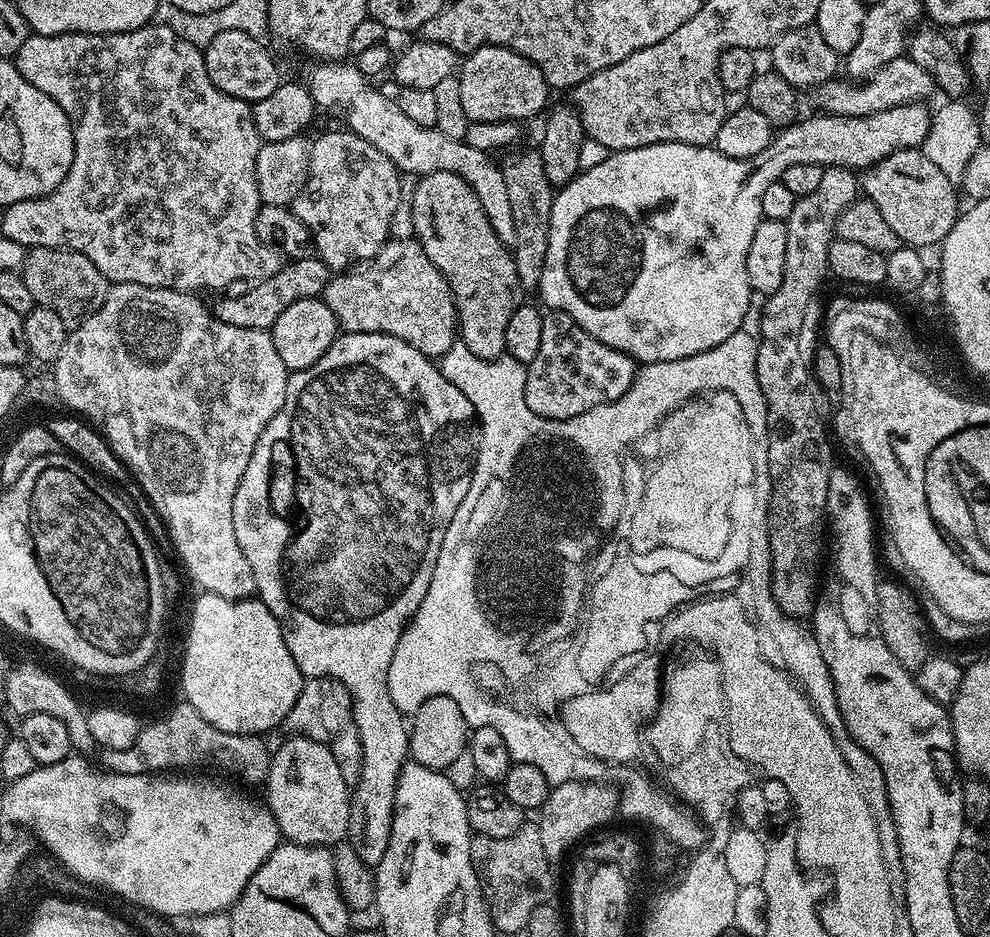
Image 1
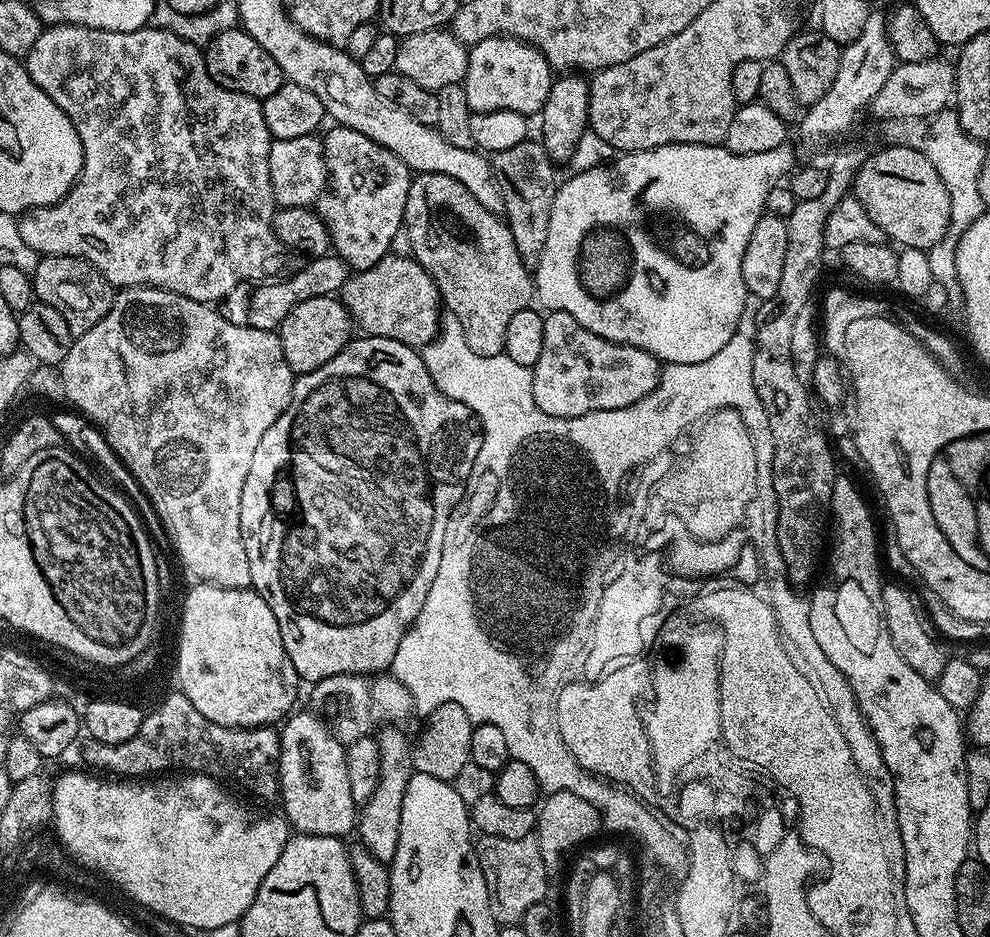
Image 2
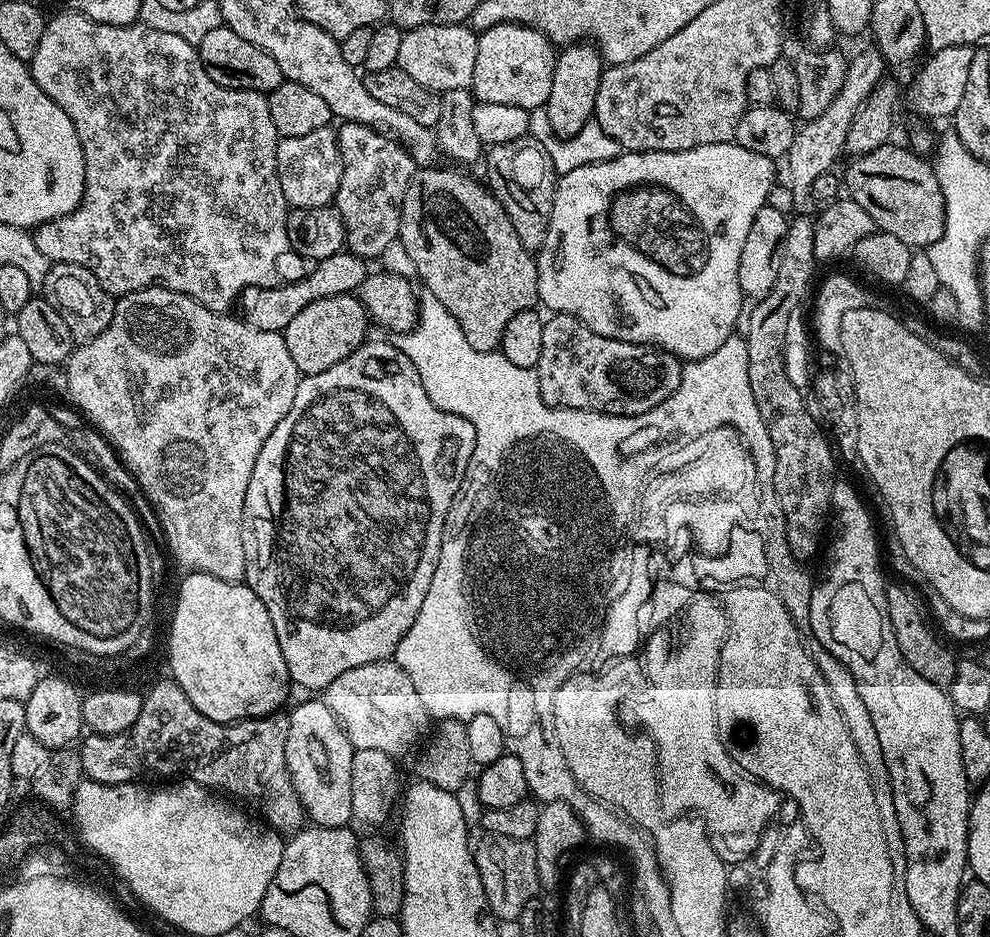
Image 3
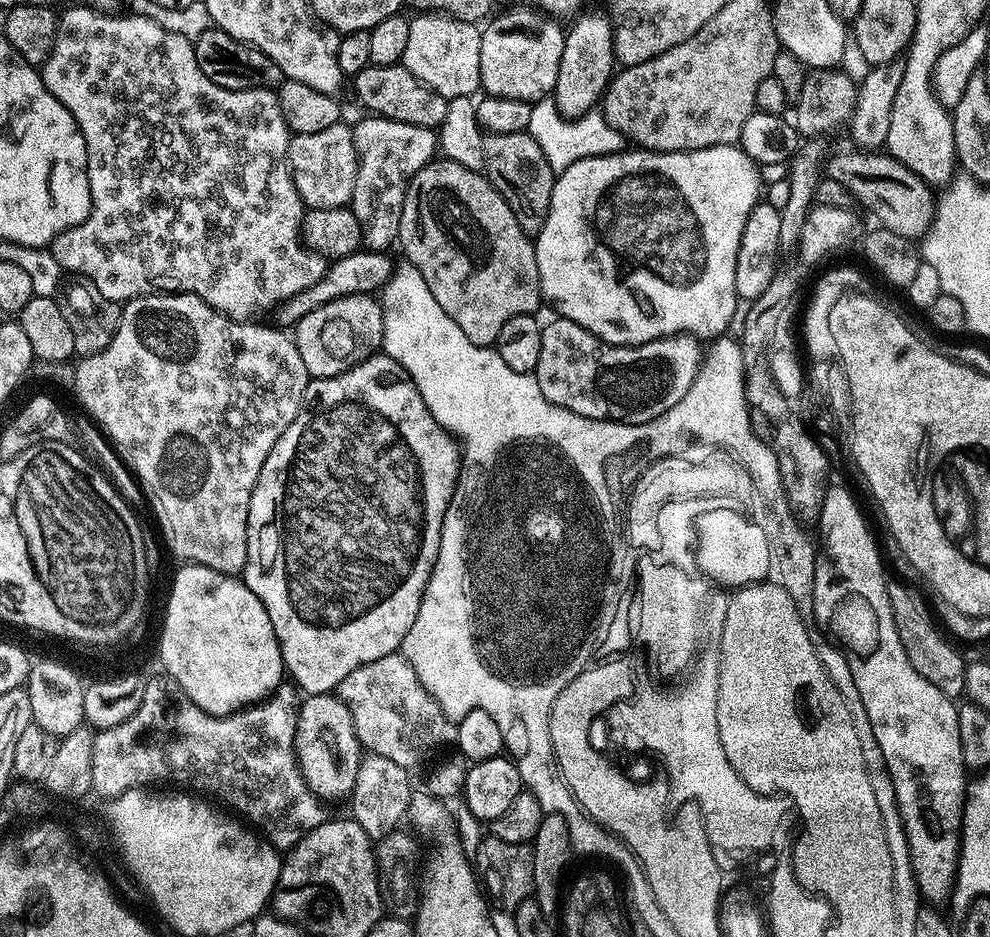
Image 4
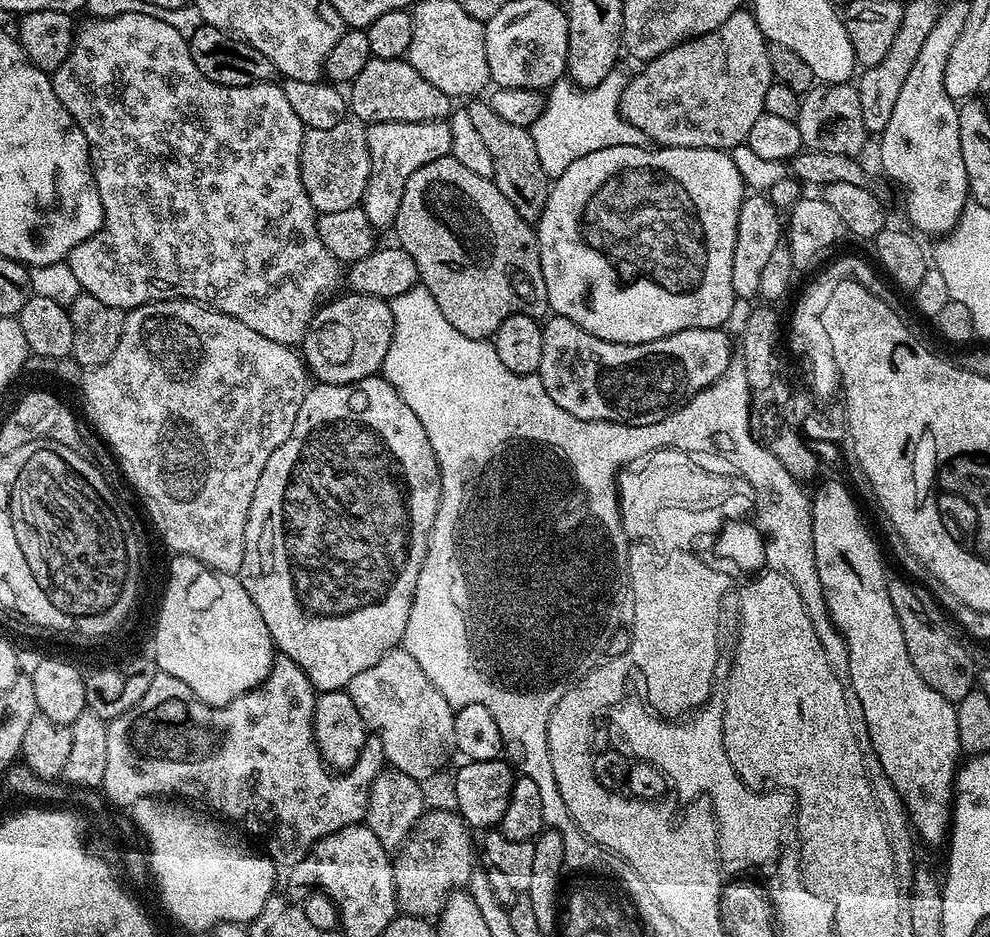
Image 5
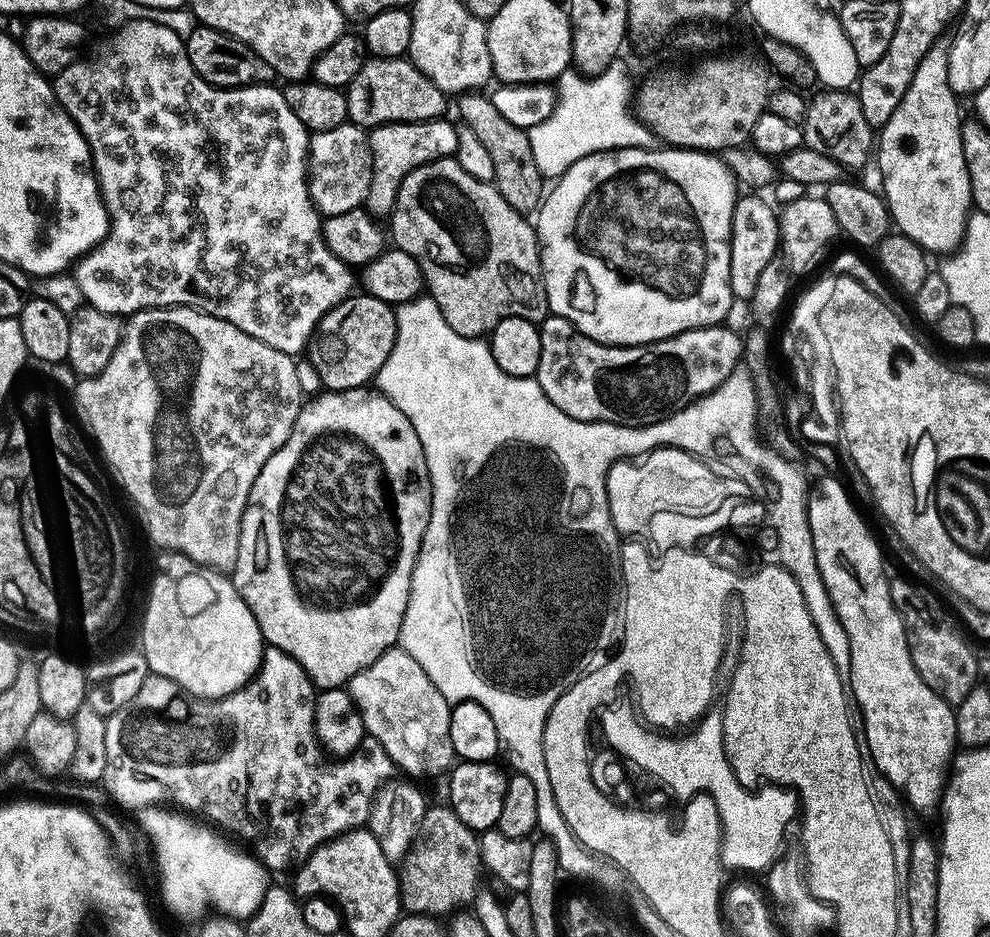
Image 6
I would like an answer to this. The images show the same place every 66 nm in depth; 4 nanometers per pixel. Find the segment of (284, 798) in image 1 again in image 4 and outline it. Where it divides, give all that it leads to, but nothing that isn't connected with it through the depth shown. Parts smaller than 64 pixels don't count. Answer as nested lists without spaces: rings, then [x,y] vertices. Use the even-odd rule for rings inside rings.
[[[332,692],[308,694],[301,699],[296,727],[296,760],[304,781],[321,801],[340,800],[351,793],[362,757],[362,745],[354,730],[354,718],[339,695]]]

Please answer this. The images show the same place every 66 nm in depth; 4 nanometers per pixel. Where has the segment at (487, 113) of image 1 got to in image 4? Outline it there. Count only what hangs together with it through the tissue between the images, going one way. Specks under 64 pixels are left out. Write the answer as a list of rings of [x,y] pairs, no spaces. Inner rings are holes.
[[[531,7],[508,8],[505,12],[497,11],[483,25],[480,33],[482,42],[482,66],[480,67],[480,87],[487,95],[514,98],[535,102],[551,97],[558,82],[558,62],[562,62],[564,45],[563,27],[559,28],[553,17]]]

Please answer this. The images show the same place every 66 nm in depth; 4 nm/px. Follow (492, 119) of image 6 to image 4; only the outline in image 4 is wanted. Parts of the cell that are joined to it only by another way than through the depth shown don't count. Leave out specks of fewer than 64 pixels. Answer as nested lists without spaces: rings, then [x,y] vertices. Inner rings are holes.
[[[488,132],[484,137],[484,149],[484,175],[496,187],[498,194],[506,198],[510,210],[514,210],[518,226],[522,226],[522,230],[533,238],[539,236],[550,210],[550,194],[554,183],[554,173],[550,162],[546,162],[546,154],[542,154],[542,146],[538,146],[528,132]]]

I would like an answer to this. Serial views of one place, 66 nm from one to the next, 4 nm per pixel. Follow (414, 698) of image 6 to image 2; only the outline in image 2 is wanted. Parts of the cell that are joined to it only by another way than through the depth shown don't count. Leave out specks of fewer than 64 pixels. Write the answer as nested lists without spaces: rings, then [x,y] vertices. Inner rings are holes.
[[[334,674],[330,678],[315,681],[311,688],[313,698],[325,702],[323,719],[335,725],[341,733],[348,732],[349,741],[360,736],[372,736],[384,725],[399,725],[399,720],[406,719],[414,712],[410,694],[404,689],[402,682],[398,682],[391,674],[376,674],[371,679],[367,676]]]

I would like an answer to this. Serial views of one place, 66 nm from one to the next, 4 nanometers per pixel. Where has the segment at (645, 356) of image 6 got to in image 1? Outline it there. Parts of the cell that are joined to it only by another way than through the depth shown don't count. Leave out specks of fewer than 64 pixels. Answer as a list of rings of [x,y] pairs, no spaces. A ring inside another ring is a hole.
[[[552,310],[542,322],[542,342],[538,345],[538,355],[534,362],[526,366],[526,406],[530,406],[534,414],[547,420],[574,418],[578,414],[586,414],[586,410],[594,410],[594,406],[602,406],[606,402],[622,398],[622,394],[626,394],[626,390],[630,390],[636,381],[637,371],[637,361],[632,357],[586,334],[586,330],[582,330],[582,326],[578,326],[578,322],[570,318],[570,314]]]

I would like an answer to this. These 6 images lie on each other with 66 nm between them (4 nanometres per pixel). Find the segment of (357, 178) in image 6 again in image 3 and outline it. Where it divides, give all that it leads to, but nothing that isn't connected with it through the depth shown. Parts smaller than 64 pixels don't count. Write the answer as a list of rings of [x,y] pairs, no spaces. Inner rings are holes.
[[[328,125],[299,138],[281,137],[278,146],[279,180],[282,182],[283,197],[289,207],[324,207],[335,201],[343,172],[340,143],[337,142],[336,133]]]

